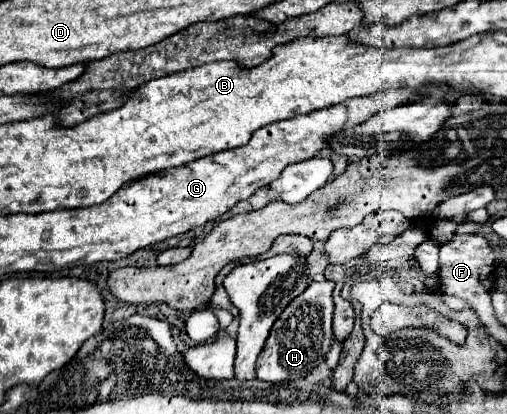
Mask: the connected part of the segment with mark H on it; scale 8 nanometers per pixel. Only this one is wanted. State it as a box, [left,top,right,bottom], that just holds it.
[257,282,335,382]

